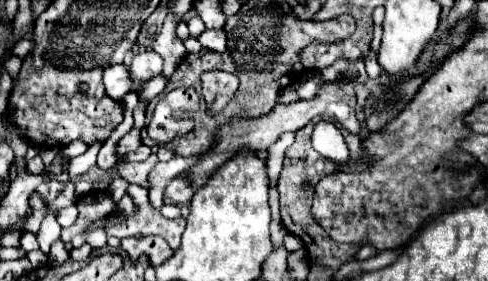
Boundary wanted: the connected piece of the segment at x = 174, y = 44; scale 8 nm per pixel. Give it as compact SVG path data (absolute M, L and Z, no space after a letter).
M167 16L165 22L163 22L163 28L161 32L157 34L155 42L153 42L153 50L163 58L163 76L171 78L171 74L175 72L177 64L185 58L187 50L183 46L183 42L177 38L175 30L177 30L177 24L185 22L183 16Z

